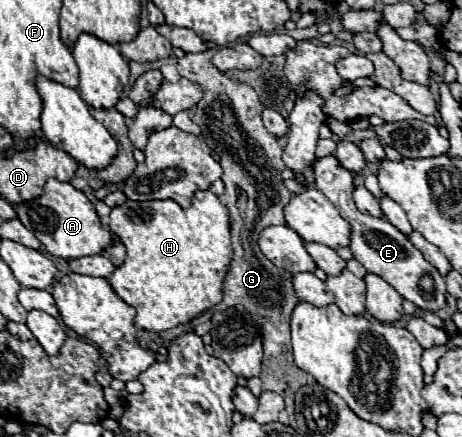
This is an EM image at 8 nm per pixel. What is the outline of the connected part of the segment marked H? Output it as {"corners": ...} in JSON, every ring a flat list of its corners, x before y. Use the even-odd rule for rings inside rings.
{"corners":[[199,191,199,193,195,193,189,209,181,209,181,207,175,205,175,201,171,201,171,199,167,199,167,201,141,201,141,203,137,203,137,201,127,201,125,205,113,207,107,225,109,225,109,231,115,233,115,235,123,241,123,245,127,247,127,257,125,257,123,265,117,267,117,269,113,271,113,275,111,275,107,281,109,281,109,285,113,287,113,291,117,293,117,297,119,297,121,301,125,301,127,305,131,305,131,307,137,311,135,321,133,321,137,329,145,329,145,331,151,331,151,333,161,333,161,331,167,331,167,329,171,329,171,327,183,325,183,323,191,321,193,317,197,317,199,313,203,313,203,311,207,311,207,309,213,309,215,305,221,303,221,299,223,299,223,289,221,289,221,285,223,285,223,279,225,279,229,261,231,261,231,257,233,257,233,249,231,249,231,233,229,233,229,213,227,213,227,209,219,203,219,199,217,199,211,191]]}

